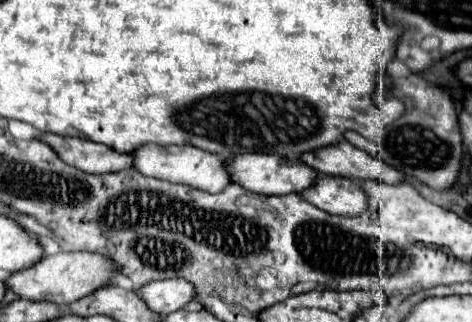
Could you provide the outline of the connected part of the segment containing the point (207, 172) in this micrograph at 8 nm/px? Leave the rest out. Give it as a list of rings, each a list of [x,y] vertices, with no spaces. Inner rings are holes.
[[[147,144],[139,150],[135,150],[133,156],[135,156],[135,164],[133,164],[135,170],[139,170],[145,176],[167,180],[171,184],[187,184],[191,188],[201,188],[203,192],[211,192],[211,194],[223,192],[223,188],[227,188],[227,184],[233,184],[231,176],[229,176],[227,158],[223,158],[219,154],[211,154],[201,148],[195,148],[191,144],[185,144],[185,146]]]

